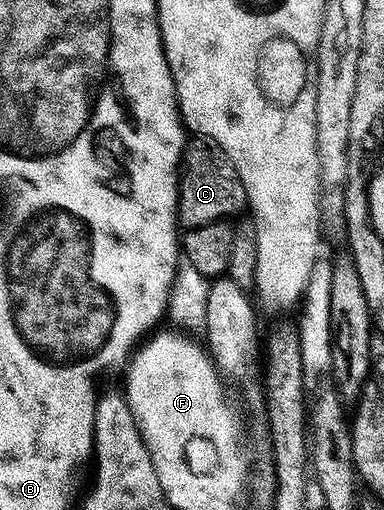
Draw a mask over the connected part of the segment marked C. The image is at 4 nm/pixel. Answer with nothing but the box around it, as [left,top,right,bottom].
[179,136,246,229]

